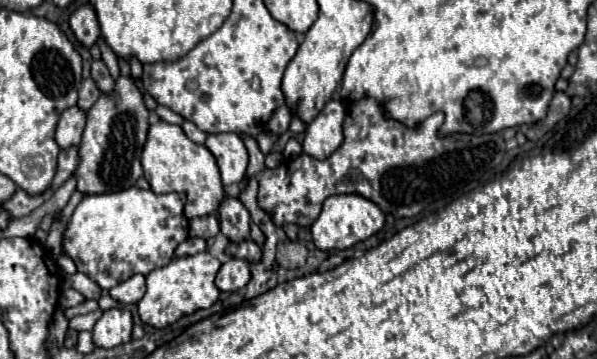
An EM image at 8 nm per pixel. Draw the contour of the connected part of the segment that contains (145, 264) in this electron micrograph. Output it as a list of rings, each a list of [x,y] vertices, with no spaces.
[[[129,187],[129,189],[121,189],[121,191],[115,191],[115,193],[101,193],[101,195],[85,195],[83,199],[81,199],[81,203],[77,205],[77,209],[75,209],[75,213],[71,215],[71,219],[69,219],[69,225],[67,225],[67,229],[65,229],[65,233],[63,233],[63,249],[65,249],[65,253],[75,261],[75,265],[77,265],[77,271],[83,271],[91,281],[95,281],[101,289],[111,289],[111,287],[115,287],[115,285],[119,285],[119,283],[123,283],[123,281],[127,281],[129,277],[133,277],[133,275],[137,275],[137,273],[141,273],[141,275],[147,275],[147,273],[151,273],[153,269],[157,269],[157,267],[163,267],[163,265],[167,265],[173,257],[175,257],[175,249],[189,237],[189,219],[185,217],[185,213],[183,213],[183,209],[185,209],[185,201],[187,201],[187,197],[185,197],[185,193],[155,193],[155,191],[151,191],[151,189],[139,189],[139,187]]]

